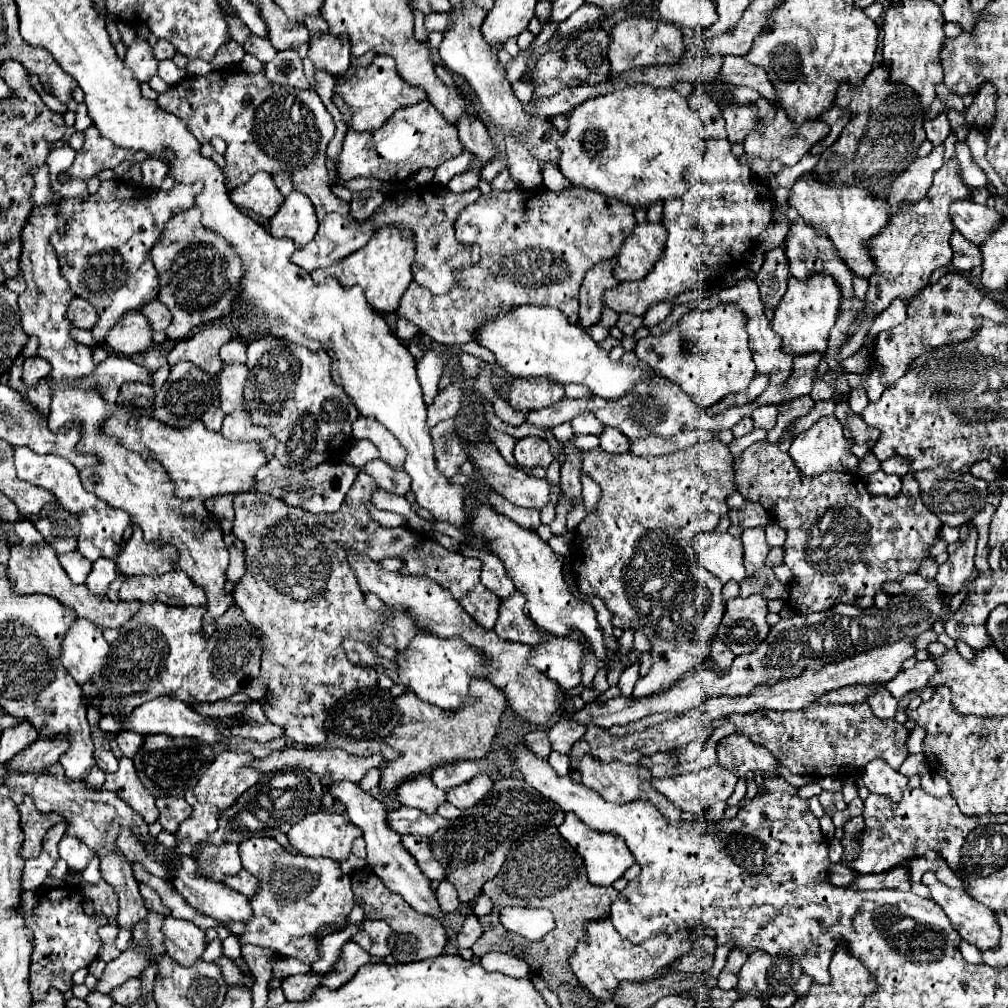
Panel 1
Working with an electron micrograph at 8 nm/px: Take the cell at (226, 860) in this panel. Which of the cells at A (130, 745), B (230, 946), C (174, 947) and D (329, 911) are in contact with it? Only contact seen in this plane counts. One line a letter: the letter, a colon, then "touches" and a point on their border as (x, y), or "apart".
A: apart
B: apart
C: apart
D: touches (240, 856)

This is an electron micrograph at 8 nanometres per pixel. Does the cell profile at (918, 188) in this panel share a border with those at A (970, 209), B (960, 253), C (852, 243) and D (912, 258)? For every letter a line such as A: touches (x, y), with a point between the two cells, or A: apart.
A: apart
B: apart
C: touches (886, 206)
D: touches (923, 197)

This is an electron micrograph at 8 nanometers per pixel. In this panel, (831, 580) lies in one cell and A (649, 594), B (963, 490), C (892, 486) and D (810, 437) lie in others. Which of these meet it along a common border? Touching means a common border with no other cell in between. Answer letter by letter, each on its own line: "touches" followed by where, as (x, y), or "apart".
A: touches (733, 474)
B: touches (922, 500)
C: touches (883, 495)
D: touches (819, 473)

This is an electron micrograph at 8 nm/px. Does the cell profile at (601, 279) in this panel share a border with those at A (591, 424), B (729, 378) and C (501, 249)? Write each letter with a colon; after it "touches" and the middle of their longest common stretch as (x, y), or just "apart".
A: apart
B: apart
C: touches (582, 282)

